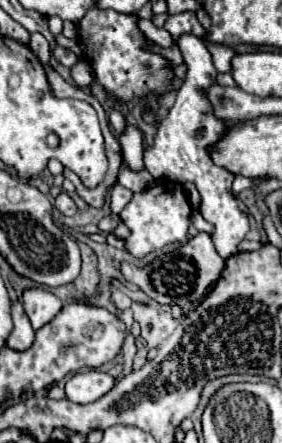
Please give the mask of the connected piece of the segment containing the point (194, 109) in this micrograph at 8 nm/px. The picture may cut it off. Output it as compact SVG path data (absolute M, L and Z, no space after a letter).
M182 34L178 38L178 48L188 66L188 74L182 88L178 90L176 104L170 108L168 116L156 128L154 146L144 152L144 166L156 180L192 182L196 186L196 190L202 196L200 214L214 224L214 246L222 258L228 258L236 254L236 246L244 240L248 232L248 218L246 214L242 214L242 210L238 208L238 200L230 192L234 176L228 170L214 166L206 150L210 144L220 140L226 128L222 120L214 118L210 102L202 94L202 88L216 82L216 68L204 42L200 42L200 38L196 38L194 34Z

